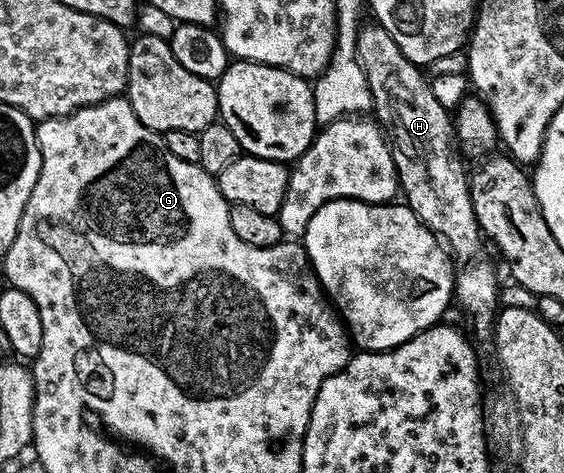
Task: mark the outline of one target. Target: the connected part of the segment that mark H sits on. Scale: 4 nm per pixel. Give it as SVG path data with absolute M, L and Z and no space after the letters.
M368 24L361 25L360 34L357 36L357 56L360 58L361 68L365 72L365 76L369 81L369 88L372 92L372 110L374 111L375 121L379 122L381 130L384 131L391 147L392 155L394 156L394 168L396 169L396 176L398 179L399 189L402 194L405 194L406 205L414 211L414 213L420 217L420 219L428 225L429 228L436 233L436 237L444 243L449 255L454 259L455 270L454 270L454 298L460 306L465 310L466 313L472 317L472 326L476 329L476 334L480 338L488 338L490 331L494 326L494 315L497 313L498 305L496 306L496 297L500 294L500 286L496 283L496 270L487 262L486 259L480 255L480 242L482 243L482 231L480 225L476 222L476 213L472 207L472 192L470 189L470 174L466 169L464 171L465 159L462 157L459 149L452 150L452 142L454 146L454 118L449 110L442 108L442 104L438 104L438 100L434 96L432 91L431 81L426 77L425 71L421 67L417 66L415 62L404 55L402 48L398 48L398 44L394 44L394 36L390 36L390 32L386 32L386 28L382 28L379 24Z

